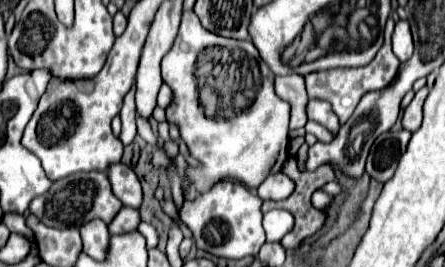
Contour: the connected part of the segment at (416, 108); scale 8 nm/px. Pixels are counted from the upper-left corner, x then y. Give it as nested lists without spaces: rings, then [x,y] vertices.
[[[424,86],[422,90],[418,90],[412,98],[412,102],[406,106],[404,110],[404,116],[402,116],[402,126],[410,132],[414,132],[416,128],[420,128],[420,122],[422,122],[422,106],[424,106],[424,100],[428,96],[428,88]]]

